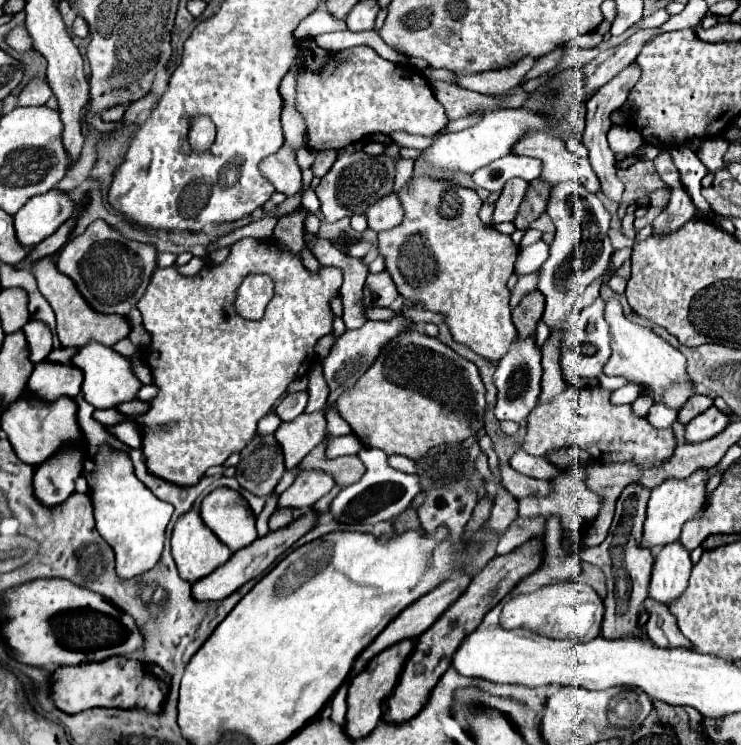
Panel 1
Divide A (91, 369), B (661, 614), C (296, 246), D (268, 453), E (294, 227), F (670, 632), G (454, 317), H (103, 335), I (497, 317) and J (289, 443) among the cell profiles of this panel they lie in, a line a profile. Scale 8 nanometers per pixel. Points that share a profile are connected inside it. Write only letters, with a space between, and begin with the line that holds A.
A
B F
C E
D
G I
H
J

